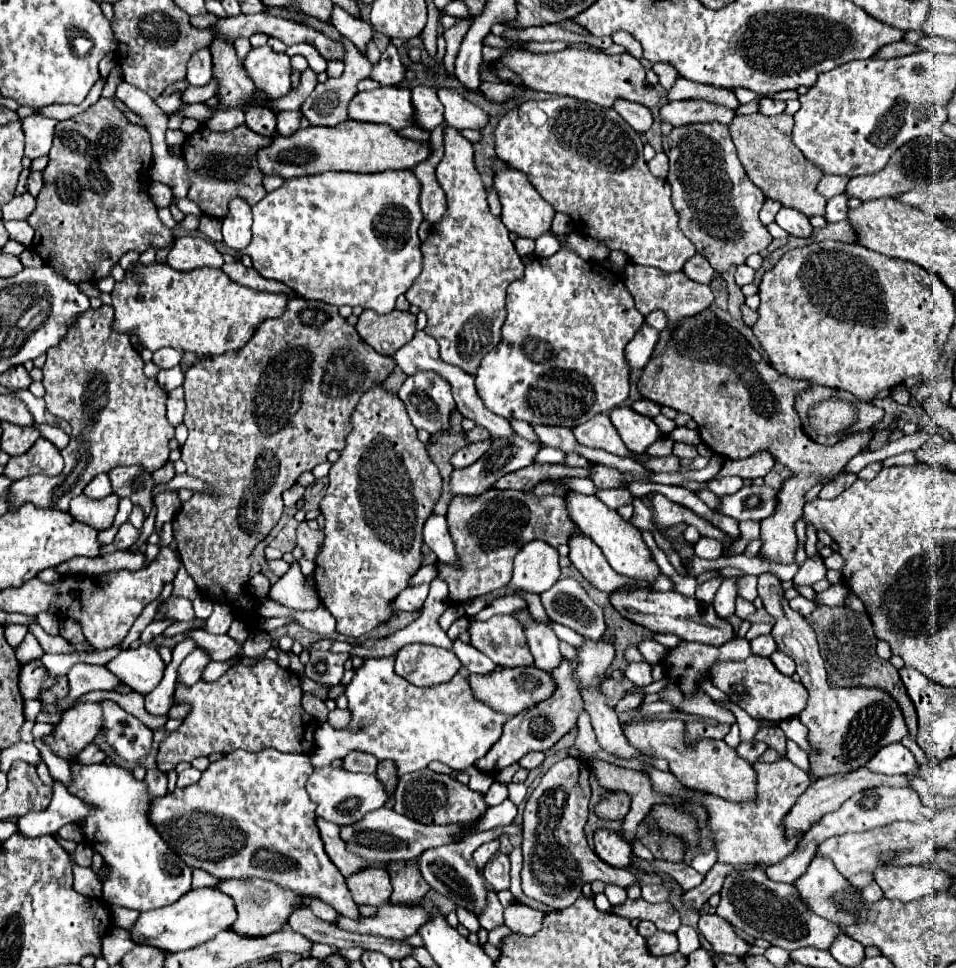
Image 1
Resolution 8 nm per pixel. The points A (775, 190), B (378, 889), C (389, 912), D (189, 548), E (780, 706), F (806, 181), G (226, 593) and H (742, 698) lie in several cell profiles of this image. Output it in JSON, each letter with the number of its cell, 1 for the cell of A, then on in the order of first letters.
{"A":1,"B":2,"C":3,"D":4,"E":5,"F":1,"G":4,"H":5}

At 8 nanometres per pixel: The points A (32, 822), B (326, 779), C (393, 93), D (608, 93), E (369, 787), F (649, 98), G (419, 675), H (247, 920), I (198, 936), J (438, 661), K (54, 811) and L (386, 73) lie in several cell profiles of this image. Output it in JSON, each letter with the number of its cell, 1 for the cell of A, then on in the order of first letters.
{"A":1,"B":2,"C":3,"D":4,"E":2,"F":4,"G":5,"H":6,"I":7,"J":5,"K":1,"L":8}

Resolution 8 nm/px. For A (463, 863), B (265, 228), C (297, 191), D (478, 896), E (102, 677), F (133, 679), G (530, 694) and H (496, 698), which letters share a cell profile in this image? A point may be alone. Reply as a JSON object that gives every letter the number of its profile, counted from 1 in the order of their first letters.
{"A":1,"B":2,"C":2,"D":1,"E":3,"F":4,"G":5,"H":5}

